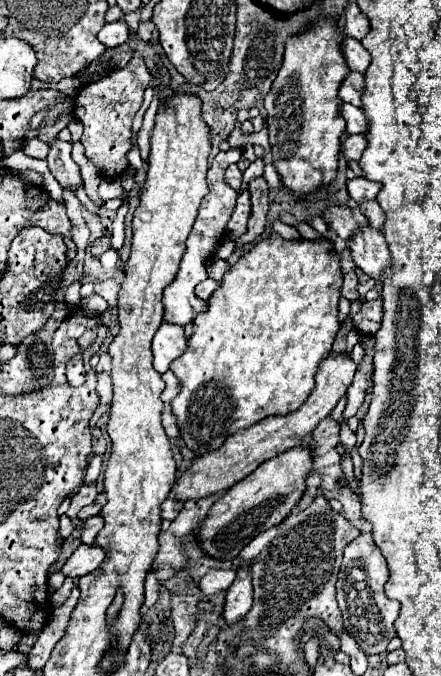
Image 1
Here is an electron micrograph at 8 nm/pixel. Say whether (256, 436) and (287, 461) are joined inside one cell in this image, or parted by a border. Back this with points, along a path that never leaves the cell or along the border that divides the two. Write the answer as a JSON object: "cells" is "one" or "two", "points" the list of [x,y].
{"cells":"two","points":[[245,478],[266,460],[275,458],[277,455],[280,455],[280,452],[285,452],[288,448],[293,448],[304,442]]}

